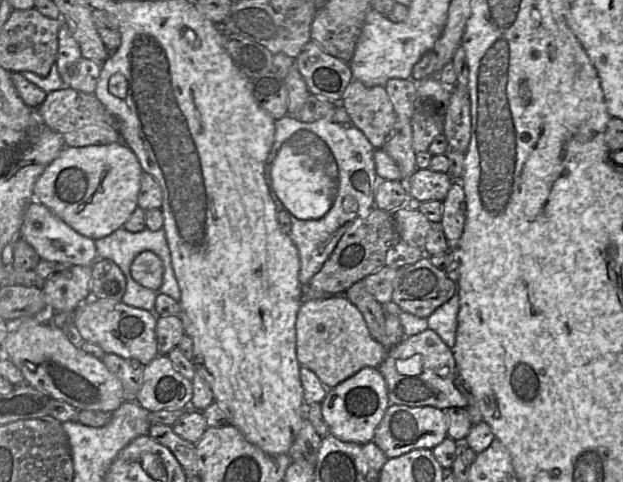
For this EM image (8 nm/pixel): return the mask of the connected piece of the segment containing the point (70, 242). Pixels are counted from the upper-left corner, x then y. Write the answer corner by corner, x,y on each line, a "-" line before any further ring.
33,200
26,208
18,234
30,244
41,260
62,264
92,266
98,259
95,241
81,235
40,202

